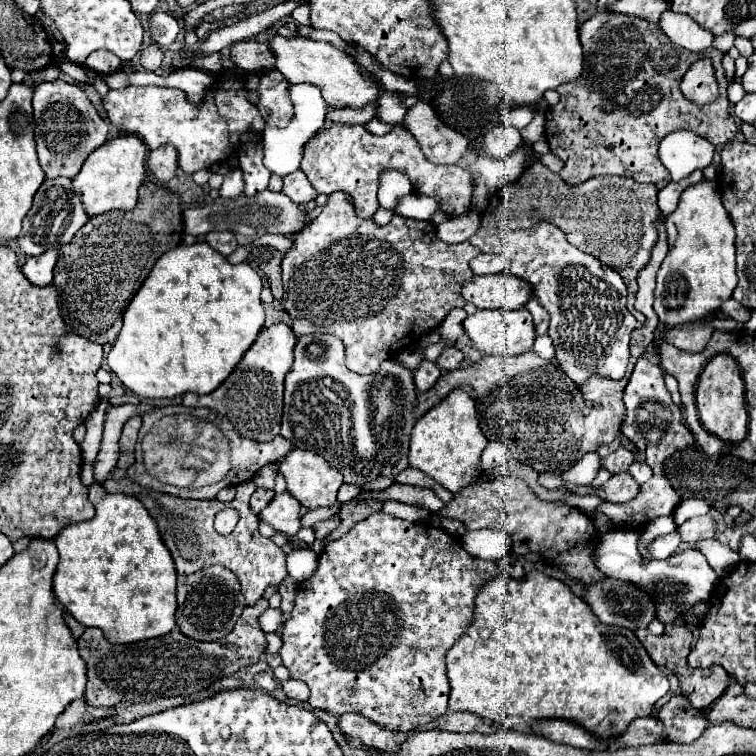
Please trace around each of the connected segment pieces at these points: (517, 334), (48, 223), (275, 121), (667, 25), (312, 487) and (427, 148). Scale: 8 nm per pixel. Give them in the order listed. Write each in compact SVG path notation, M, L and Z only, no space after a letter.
M522 307L522 309L514 309L514 311L506 311L506 309L478 309L474 315L468 315L464 321L464 329L466 335L470 337L472 345L482 351L484 355L504 355L504 357L512 357L512 355L520 355L532 349L536 331L534 331L534 323L532 323L532 315Z
M44 179L40 189L34 195L34 203L24 217L22 231L18 235L18 245L24 255L36 257L48 249L58 249L64 243L70 243L74 233L88 221L86 209L78 199L78 193L72 187L70 179Z
M270 69L260 75L260 85L258 85L258 111L262 113L266 125L270 127L286 127L290 121L290 115L294 115L290 97L286 95L290 87L290 81L278 71Z
M664 11L662 21L658 21L662 33L676 45L692 51L702 53L712 45L712 33L698 27L688 15L676 15L674 11Z
M292 449L282 461L280 461L280 473L286 477L288 491L304 505L306 509L318 509L318 507L332 507L336 503L336 495L340 485L344 483L342 473L338 473L326 459L312 451L304 449Z
M418 101L406 111L402 125L414 135L430 163L454 165L468 149L468 139L444 125L434 109L424 101Z

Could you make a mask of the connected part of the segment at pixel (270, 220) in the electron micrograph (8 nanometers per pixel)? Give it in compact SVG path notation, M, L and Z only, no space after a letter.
M266 189L258 195L252 195L252 197L242 195L232 201L222 201L222 203L204 205L204 207L190 207L184 211L186 233L196 235L196 237L208 235L210 231L232 231L232 233L240 233L240 235L276 233L276 235L292 237L298 231L302 231L302 227L306 227L306 223L310 223L310 215L304 209L304 205L298 205L298 203L290 201L284 193L276 193L270 189Z

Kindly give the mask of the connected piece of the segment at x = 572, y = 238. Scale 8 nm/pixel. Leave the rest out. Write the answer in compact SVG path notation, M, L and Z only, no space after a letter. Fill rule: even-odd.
M536 161L524 169L518 181L502 185L498 193L490 197L490 203L482 213L480 229L470 237L470 243L483 253L504 255L504 235L521 230L514 225L532 225L536 221L556 223L556 227L566 233L568 243L594 255L598 261L622 275L628 285L628 309L644 323L644 315L634 307L638 291L636 275L646 267L650 251L658 239L656 221L660 209L656 193L656 185L638 183L628 177L592 177L580 185L566 185L558 173L552 173ZM532 205L536 205L536 211L530 211Z

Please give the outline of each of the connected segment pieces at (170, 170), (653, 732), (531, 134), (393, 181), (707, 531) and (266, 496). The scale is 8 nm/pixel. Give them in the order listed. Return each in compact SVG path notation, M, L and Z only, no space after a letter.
M158 147L148 155L148 167L158 181L168 181L176 175L176 151L174 147Z
M642 717L630 723L628 731L614 743L610 743L612 749L618 747L640 747L640 745L650 745L650 743L662 743L662 723L654 717Z
M536 111L536 113L534 113L534 119L532 119L532 121L528 123L528 127L522 129L520 133L522 133L524 143L528 143L528 145L540 141L540 139L544 137L544 115L542 115L540 111Z
M384 169L380 173L379 206L394 212L398 197L410 193L413 189L410 180L405 174L394 171L394 169Z
M698 515L688 519L680 529L680 535L686 543L692 543L696 539L706 539L706 537L714 537L716 533L716 521L710 515Z
M256 489L256 493L250 499L250 511L254 511L256 515L274 499L274 491L270 489Z

